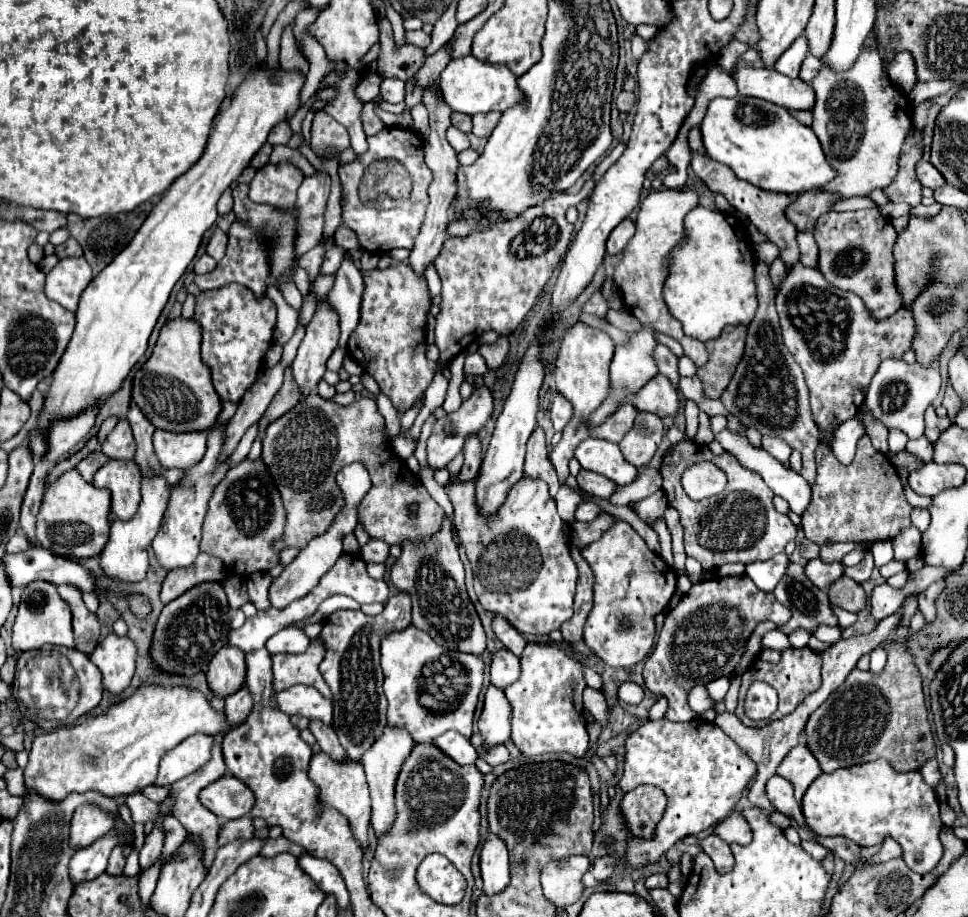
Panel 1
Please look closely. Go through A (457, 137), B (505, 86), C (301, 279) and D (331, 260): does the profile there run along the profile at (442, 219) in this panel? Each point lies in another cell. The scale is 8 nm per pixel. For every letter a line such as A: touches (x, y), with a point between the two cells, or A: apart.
A: touches (448, 141)
B: touches (446, 103)
C: apart
D: apart

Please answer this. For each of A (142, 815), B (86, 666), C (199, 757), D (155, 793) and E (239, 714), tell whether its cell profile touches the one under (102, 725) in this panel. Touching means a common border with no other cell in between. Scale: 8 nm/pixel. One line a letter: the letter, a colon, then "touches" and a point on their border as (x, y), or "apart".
A: touches (131, 794)
B: touches (84, 716)
C: touches (175, 746)
D: touches (146, 786)
E: touches (227, 718)

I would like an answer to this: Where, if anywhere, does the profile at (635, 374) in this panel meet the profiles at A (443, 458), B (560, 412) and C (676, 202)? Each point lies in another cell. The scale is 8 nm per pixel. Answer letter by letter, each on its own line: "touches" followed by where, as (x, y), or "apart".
A: apart
B: apart
C: touches (649, 327)

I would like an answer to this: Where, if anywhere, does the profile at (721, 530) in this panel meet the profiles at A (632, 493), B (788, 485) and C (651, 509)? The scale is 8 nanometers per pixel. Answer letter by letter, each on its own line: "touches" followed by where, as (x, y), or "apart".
A: touches (661, 478)
B: touches (752, 470)
C: touches (666, 496)

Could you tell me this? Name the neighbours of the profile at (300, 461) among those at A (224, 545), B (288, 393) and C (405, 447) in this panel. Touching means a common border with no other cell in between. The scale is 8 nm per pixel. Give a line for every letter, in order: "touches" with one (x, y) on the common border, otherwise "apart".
A: touches (281, 503)
B: touches (280, 416)
C: touches (396, 453)

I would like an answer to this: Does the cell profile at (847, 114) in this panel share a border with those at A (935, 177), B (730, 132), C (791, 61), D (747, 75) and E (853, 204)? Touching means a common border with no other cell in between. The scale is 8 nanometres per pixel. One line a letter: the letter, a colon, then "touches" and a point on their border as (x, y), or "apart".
A: apart
B: touches (824, 156)
C: apart
D: touches (814, 94)
E: touches (855, 196)

